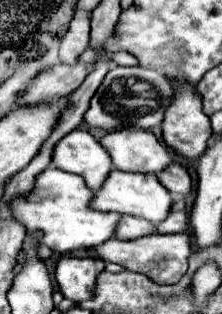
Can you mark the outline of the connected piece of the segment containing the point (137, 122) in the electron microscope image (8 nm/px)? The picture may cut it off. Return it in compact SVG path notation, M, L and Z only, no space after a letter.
M116 66L112 68L96 94L90 100L90 108L86 112L86 124L104 128L108 132L118 128L144 128L150 130L162 124L164 112L170 104L172 82L156 70L142 66Z

